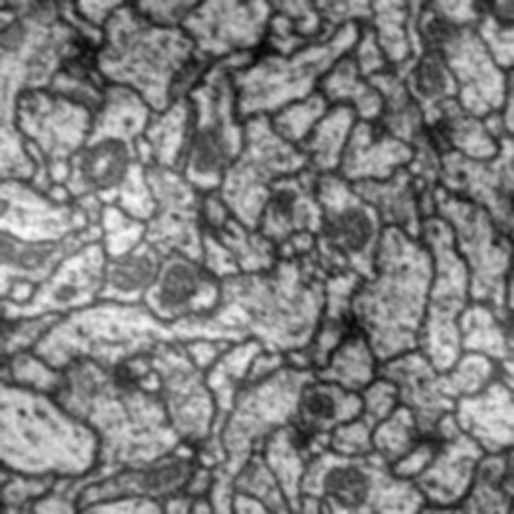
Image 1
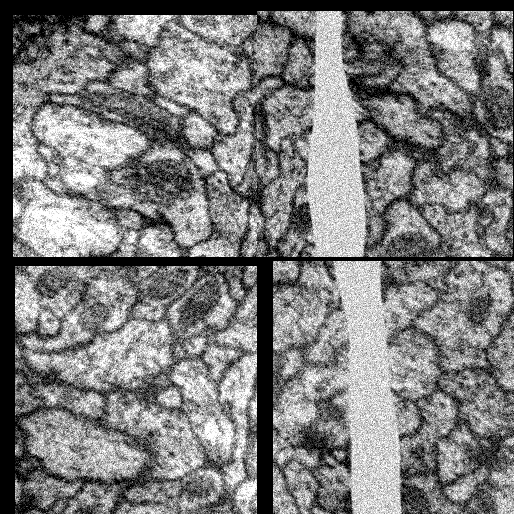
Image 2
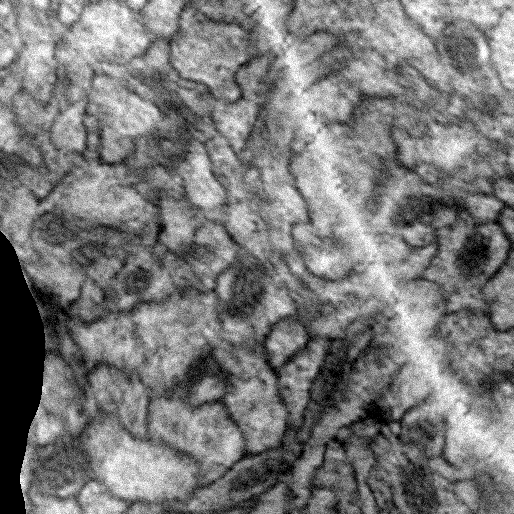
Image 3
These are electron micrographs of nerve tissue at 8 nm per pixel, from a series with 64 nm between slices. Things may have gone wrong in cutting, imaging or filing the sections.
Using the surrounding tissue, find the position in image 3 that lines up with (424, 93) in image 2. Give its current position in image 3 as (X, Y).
(393, 39)

